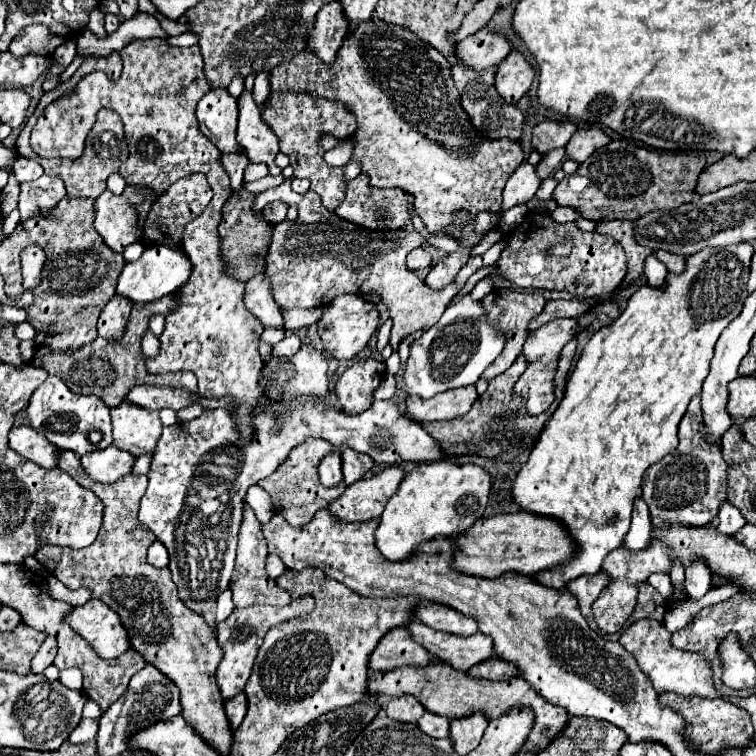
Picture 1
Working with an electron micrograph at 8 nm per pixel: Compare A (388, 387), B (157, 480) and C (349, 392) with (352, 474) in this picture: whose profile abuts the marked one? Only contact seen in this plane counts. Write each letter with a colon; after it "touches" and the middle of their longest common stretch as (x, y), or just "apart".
A: apart
B: touches (360, 452)
C: apart

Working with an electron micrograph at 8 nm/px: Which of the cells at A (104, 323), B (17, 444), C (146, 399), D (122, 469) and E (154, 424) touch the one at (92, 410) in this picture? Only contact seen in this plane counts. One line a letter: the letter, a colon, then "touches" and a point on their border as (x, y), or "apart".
A: apart
B: touches (43, 436)
C: apart
D: touches (96, 450)
E: touches (111, 425)

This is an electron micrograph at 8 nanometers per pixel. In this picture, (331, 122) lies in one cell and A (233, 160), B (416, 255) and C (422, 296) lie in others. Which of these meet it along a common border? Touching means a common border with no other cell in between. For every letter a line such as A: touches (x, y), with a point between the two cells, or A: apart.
A: apart
B: apart
C: touches (321, 201)

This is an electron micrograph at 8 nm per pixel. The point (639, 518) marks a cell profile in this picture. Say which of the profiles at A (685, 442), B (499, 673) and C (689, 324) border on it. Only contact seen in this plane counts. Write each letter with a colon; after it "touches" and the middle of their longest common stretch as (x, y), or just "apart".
A: touches (648, 510)
B: apart
C: touches (631, 518)

